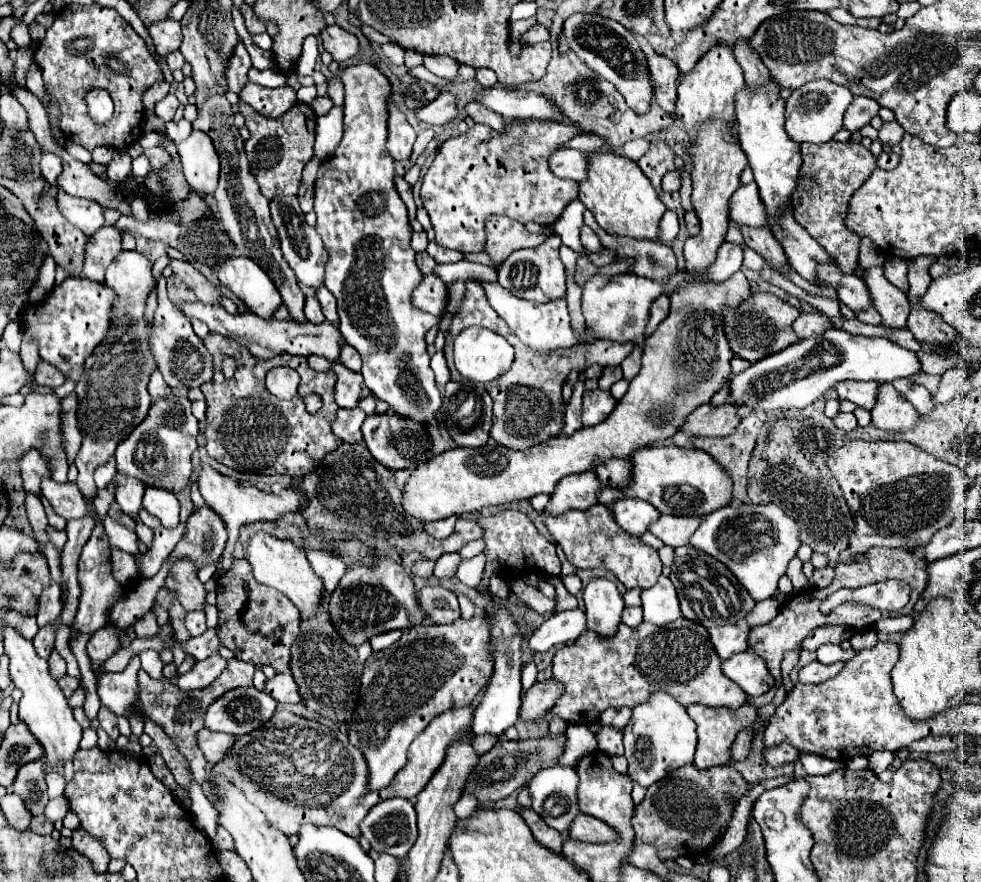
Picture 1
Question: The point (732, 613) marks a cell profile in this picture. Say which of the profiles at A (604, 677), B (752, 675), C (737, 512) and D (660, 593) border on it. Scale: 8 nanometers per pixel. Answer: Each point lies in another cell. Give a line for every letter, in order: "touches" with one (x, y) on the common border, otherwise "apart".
A: touches (695, 621)
B: apart
C: touches (725, 567)
D: touches (677, 595)

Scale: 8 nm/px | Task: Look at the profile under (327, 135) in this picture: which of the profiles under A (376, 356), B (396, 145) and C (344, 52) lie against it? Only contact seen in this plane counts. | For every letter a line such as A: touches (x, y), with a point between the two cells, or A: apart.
A: touches (341, 136)
B: apart
C: apart

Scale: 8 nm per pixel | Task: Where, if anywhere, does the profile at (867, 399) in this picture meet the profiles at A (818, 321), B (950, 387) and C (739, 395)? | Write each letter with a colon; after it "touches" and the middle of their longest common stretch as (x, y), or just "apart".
A: apart
B: apart
C: touches (858, 380)

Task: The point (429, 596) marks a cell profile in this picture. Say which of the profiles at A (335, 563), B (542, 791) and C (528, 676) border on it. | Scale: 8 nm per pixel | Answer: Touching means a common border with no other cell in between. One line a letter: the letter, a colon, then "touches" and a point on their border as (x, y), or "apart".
A: apart
B: apart
C: apart

